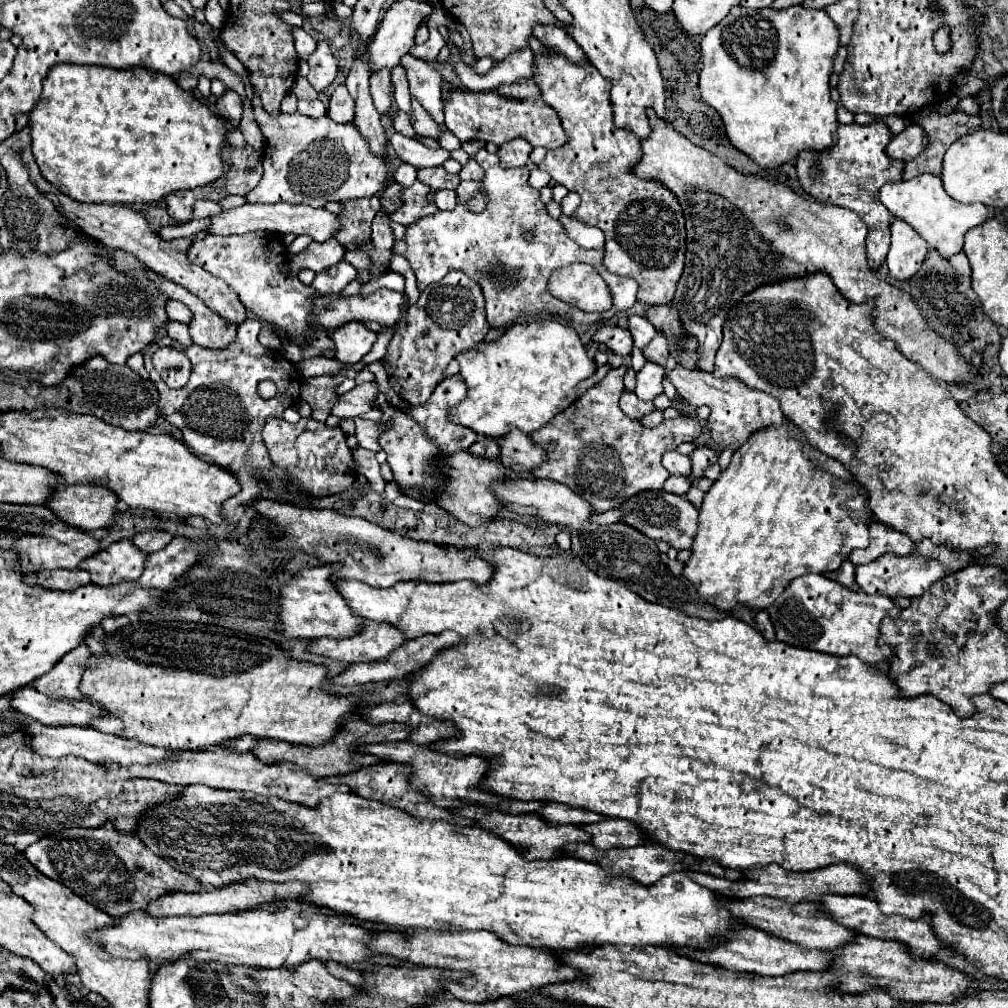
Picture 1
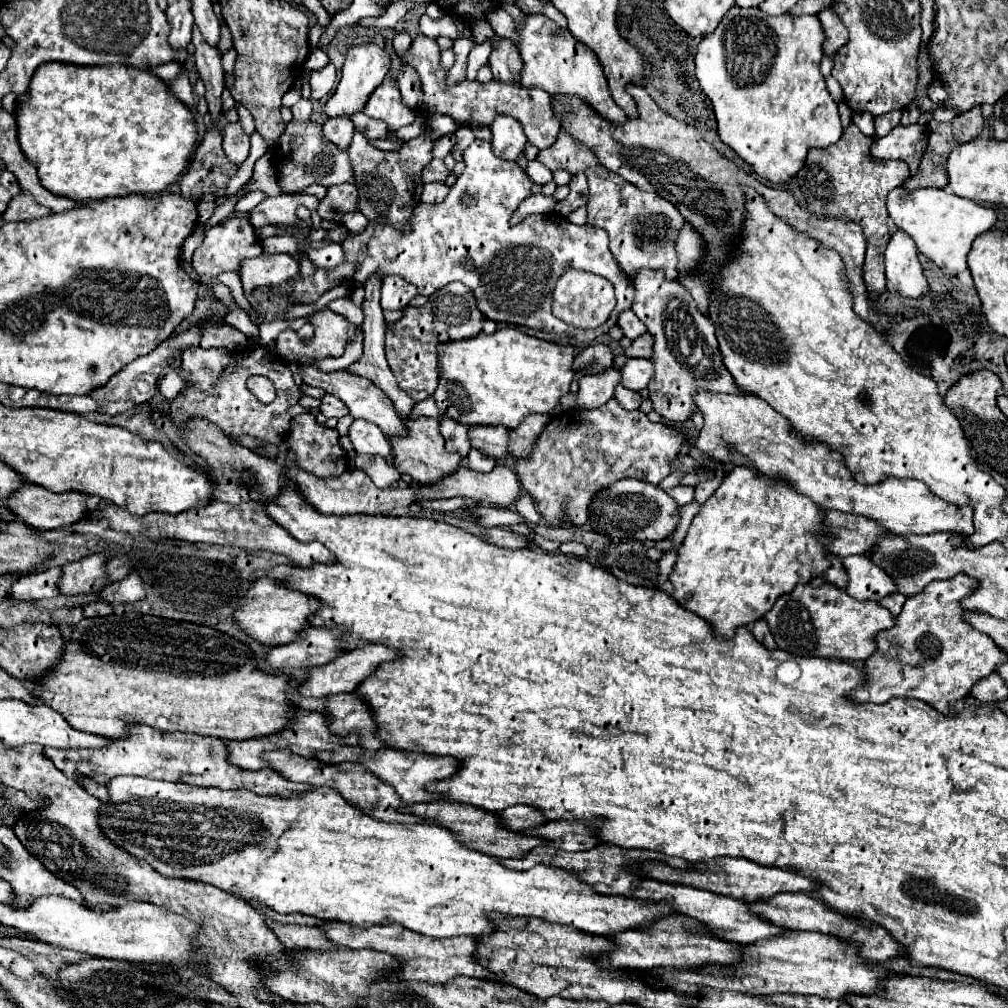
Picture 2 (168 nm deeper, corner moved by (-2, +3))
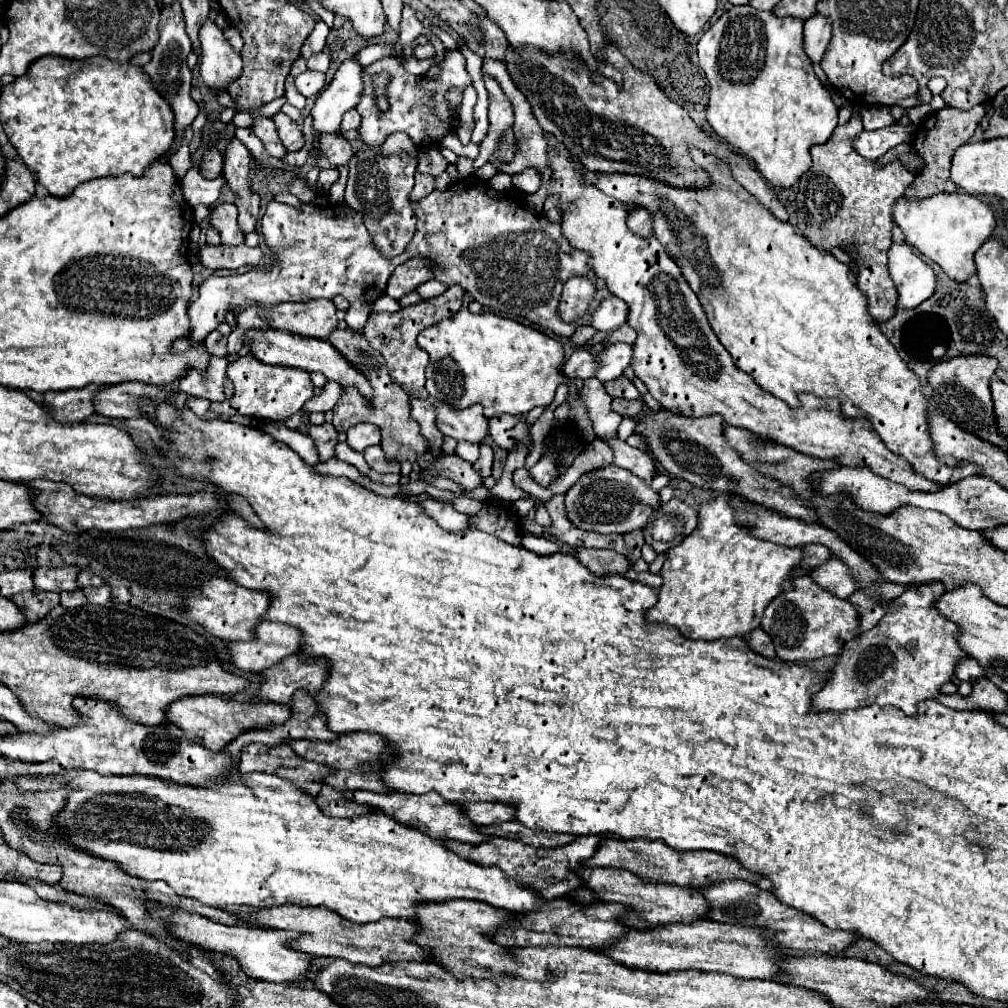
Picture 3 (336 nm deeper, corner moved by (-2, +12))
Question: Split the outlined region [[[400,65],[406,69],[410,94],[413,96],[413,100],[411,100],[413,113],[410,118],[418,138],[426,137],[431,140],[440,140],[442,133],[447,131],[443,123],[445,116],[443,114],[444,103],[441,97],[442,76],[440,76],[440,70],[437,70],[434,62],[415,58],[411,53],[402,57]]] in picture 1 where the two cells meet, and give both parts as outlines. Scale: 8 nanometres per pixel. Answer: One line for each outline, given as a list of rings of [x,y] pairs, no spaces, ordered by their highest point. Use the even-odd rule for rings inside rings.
[[[411,53],[402,57],[400,65],[406,69],[410,94],[419,100],[422,107],[430,113],[430,116],[444,124],[444,103],[441,97],[442,76],[434,62],[427,62],[415,58]]]
[[[416,98],[411,100],[411,104],[413,113],[410,118],[412,119],[412,124],[418,134],[418,138],[426,137],[431,140],[440,140],[442,133],[447,131],[446,126],[438,124]]]

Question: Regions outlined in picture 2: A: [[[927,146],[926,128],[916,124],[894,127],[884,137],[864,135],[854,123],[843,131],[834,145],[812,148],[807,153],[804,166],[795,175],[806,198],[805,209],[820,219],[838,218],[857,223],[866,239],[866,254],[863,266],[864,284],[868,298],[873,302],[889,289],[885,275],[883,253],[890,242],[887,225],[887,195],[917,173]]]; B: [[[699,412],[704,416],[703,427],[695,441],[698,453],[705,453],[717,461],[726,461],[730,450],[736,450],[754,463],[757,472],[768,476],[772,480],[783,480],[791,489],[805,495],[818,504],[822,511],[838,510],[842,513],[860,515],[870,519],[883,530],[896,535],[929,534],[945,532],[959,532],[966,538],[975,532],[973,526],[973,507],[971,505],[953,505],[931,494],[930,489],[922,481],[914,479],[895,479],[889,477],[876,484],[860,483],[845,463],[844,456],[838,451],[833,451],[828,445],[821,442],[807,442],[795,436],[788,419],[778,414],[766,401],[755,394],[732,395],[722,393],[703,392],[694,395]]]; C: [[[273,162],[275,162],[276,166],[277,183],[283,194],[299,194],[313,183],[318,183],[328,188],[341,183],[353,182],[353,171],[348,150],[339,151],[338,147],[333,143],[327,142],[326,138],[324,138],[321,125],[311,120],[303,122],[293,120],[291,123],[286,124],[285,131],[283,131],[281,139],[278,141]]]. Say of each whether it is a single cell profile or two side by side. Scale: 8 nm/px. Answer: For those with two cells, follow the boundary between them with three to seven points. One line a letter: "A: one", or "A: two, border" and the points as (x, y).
A: two, border (875, 138), (868, 152), (875, 159), (901, 158), (906, 163), (911, 175)
B: one
C: one

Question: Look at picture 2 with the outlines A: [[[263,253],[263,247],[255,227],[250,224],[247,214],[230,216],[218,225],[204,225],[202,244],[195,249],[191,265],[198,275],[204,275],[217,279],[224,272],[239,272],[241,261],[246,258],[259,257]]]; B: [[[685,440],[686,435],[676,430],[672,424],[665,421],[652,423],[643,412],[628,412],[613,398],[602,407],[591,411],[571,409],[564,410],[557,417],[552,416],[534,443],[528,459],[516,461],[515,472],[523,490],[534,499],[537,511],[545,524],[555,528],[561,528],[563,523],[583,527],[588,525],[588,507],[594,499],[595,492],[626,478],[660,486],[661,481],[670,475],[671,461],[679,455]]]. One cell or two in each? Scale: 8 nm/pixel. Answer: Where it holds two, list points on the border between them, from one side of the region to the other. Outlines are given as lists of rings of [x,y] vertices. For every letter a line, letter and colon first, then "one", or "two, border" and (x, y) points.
A: one
B: one

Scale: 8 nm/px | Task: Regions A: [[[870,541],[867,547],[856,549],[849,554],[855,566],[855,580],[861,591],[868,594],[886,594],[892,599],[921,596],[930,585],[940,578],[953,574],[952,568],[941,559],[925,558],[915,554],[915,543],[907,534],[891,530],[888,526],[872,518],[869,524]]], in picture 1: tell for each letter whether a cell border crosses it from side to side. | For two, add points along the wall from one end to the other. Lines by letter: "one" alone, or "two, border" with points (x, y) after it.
A: two, border (914, 553), (901, 555), (888, 551), (872, 561), (861, 563), (857, 567)

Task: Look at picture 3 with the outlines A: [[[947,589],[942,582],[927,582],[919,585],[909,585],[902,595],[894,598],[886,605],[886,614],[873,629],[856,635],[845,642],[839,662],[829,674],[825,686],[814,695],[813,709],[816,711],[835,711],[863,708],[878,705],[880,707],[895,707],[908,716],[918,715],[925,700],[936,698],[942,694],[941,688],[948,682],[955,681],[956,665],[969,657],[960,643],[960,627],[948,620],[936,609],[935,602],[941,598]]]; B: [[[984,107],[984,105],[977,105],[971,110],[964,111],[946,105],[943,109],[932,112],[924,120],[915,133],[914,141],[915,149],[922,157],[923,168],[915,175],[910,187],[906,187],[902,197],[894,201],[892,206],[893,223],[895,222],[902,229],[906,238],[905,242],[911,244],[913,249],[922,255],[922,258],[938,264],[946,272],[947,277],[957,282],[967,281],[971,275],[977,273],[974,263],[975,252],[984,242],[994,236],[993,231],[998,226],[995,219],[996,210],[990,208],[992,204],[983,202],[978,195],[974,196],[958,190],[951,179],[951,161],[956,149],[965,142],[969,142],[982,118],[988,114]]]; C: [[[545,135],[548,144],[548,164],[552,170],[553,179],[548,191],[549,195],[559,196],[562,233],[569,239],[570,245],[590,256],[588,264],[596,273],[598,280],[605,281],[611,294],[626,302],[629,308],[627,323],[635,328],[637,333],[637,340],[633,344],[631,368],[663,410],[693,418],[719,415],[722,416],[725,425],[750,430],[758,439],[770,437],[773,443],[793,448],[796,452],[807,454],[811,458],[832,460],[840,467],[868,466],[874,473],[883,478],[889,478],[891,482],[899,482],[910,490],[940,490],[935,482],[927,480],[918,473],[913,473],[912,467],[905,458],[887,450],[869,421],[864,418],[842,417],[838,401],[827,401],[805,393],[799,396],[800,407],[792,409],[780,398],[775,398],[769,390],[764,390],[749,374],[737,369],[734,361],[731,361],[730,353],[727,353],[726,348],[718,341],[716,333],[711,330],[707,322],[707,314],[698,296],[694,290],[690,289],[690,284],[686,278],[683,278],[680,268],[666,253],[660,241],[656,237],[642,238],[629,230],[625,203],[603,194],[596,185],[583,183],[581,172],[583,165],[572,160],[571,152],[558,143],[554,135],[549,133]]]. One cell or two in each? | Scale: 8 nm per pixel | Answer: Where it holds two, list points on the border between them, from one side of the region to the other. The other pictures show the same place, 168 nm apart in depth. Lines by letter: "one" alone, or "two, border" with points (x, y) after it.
A: one
B: two, border (957, 190), (933, 193), (916, 200), (910, 200), (903, 195)
C: one

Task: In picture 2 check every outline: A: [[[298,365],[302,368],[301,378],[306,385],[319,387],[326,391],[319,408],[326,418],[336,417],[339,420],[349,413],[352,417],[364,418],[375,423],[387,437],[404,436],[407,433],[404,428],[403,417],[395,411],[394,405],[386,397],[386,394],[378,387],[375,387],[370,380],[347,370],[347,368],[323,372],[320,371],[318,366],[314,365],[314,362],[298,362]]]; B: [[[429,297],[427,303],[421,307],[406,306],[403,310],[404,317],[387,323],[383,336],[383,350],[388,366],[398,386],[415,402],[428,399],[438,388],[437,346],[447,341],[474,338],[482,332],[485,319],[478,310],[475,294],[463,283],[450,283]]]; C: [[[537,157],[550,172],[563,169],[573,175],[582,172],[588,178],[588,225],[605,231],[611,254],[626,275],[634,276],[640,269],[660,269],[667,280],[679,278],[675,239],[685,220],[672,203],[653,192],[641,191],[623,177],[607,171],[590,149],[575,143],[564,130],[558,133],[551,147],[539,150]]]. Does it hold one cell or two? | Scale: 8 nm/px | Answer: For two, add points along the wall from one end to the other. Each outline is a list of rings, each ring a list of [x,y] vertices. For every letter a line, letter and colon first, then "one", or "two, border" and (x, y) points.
A: two, border (326, 393), (330, 392), (337, 396), (345, 404), (349, 412)
B: one
C: one

